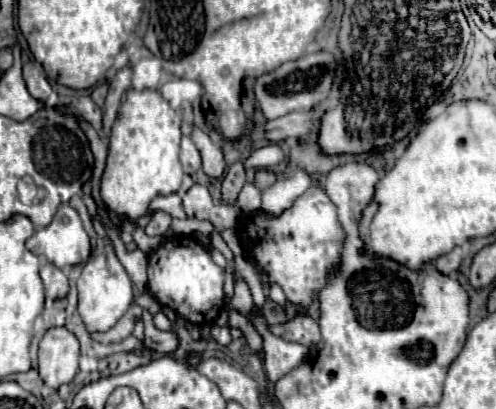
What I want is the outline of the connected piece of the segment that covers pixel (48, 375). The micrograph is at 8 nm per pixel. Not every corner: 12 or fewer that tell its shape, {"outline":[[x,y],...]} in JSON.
{"outline":[[48,329],[38,349],[42,381],[52,389],[78,373],[78,339]]}

